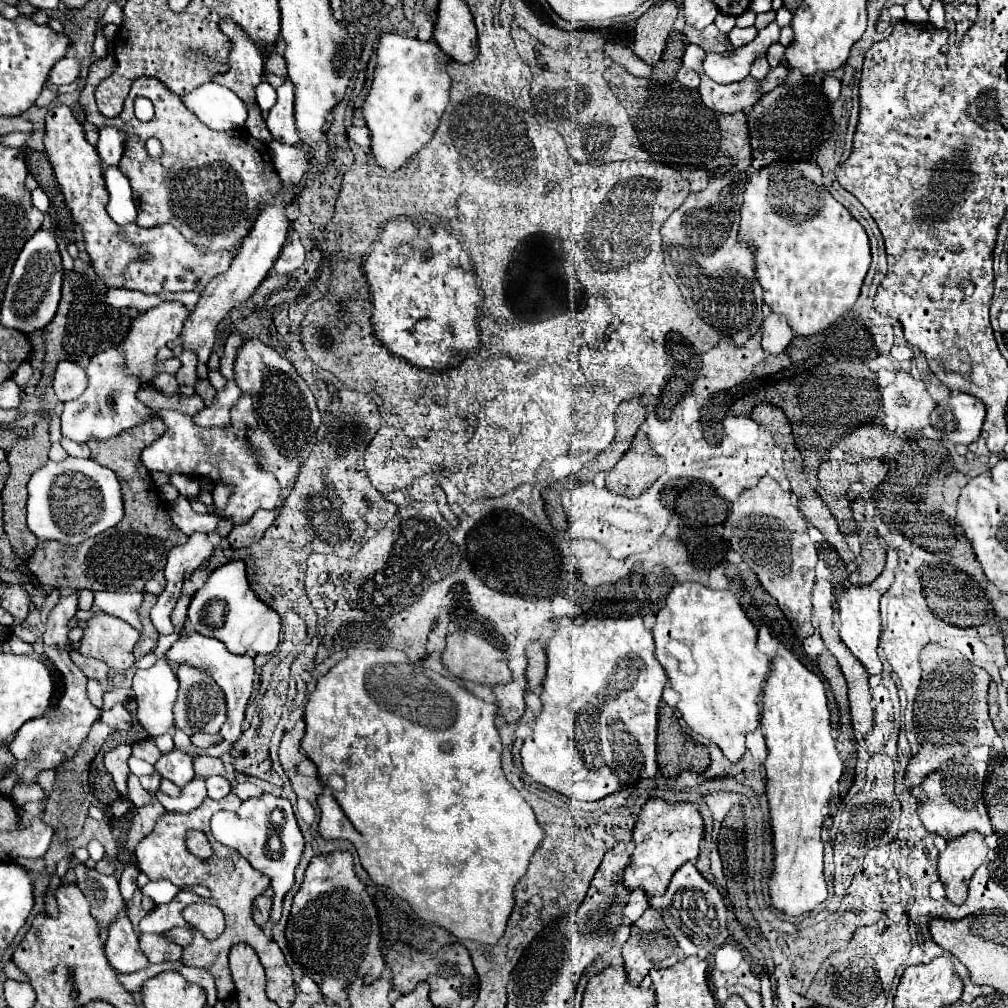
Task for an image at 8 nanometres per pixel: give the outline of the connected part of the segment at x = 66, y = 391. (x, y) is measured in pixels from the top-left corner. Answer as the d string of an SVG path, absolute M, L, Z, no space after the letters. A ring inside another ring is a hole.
M61 361L53 377L53 387L61 401L73 401L87 387L87 373L73 361Z

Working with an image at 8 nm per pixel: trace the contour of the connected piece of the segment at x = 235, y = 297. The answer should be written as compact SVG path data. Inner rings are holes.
M281 187L279 195L275 197L275 205L269 205L261 211L261 215L257 217L253 229L249 231L249 235L243 239L231 267L217 275L215 279L209 281L209 285L205 287L205 291L201 293L201 299L197 301L195 309L189 313L189 321L185 323L185 329L181 331L181 345L183 349L189 349L193 353L197 353L199 363L207 363L209 355L213 351L213 345L217 341L217 325L239 305L243 305L259 287L259 283L267 277L269 269L273 267L273 263L277 261L281 247L285 243L287 231L289 231L289 219L285 217L285 207L291 203L293 199L293 191L287 187Z

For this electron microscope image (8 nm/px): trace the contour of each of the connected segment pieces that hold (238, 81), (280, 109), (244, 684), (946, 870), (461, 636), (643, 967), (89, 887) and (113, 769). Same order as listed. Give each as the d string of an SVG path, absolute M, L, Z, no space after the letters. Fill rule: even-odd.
M231 19L221 21L219 27L233 43L233 49L229 53L231 69L227 75L217 77L217 83L229 87L247 107L255 105L255 87L263 81L263 55Z
M289 79L277 89L277 103L269 111L269 117L265 123L275 141L287 143L287 145L301 143L297 137L297 127L293 117L293 83Z
M189 631L189 633L185 633L185 637L179 637L173 643L173 647L167 651L167 657L177 661L177 663L191 663L191 665L207 671L215 679L215 683L223 689L223 693L227 697L229 715L227 715L227 721L225 721L225 725L221 727L219 733L221 733L225 743L233 745L241 735L241 723L243 723L243 717L245 717L245 707L247 707L247 701L249 701L251 691L253 691L253 679L255 679L253 657L233 655L233 653L227 651L227 647L221 641L199 635L197 631Z
M977 831L947 841L947 849L939 855L939 879L945 885L947 899L953 905L963 905L969 891L969 881L977 867L985 861L989 847Z
M457 631L447 635L447 647L443 651L443 665L449 673L453 673L459 679L467 679L473 683L485 683L485 685L499 685L511 681L511 671L507 667L507 657L497 647L487 643L481 635L469 633L469 631Z
M647 909L641 919L637 919L631 925L631 935L627 939L627 943L621 949L623 961L625 961L625 971L627 971L627 979L631 981L631 985L639 985L647 973L651 969L663 969L663 967L671 967L679 961L679 945L673 937L673 933L669 933L667 925L663 925L661 915L655 913L653 909Z
M83 863L77 865L77 885L91 903L91 915L99 925L99 931L107 931L109 925L125 911L125 901L119 891L119 881L87 869Z
M121 743L117 747L113 747L107 755L105 755L105 767L107 771L113 775L113 781L119 789L119 793L125 797L127 795L127 775L129 775L129 767L127 767L127 759L131 757L131 745Z

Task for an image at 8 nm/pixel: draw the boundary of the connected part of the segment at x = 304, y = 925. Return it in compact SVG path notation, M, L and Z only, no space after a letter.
M335 851L311 859L303 885L293 899L285 937L295 963L319 985L327 1003L343 1003L347 999L347 985L357 977L363 977L365 985L381 977L385 961L379 949L377 909L353 871L349 851Z

